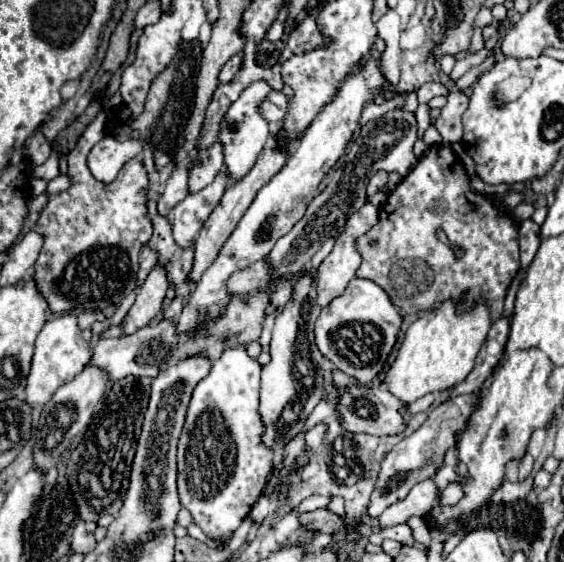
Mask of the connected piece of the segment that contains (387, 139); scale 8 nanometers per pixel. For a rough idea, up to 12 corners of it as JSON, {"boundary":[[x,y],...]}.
{"boundary":[[415,115],[365,123],[325,191],[269,253],[295,275],[367,201],[379,169],[417,165]]}

